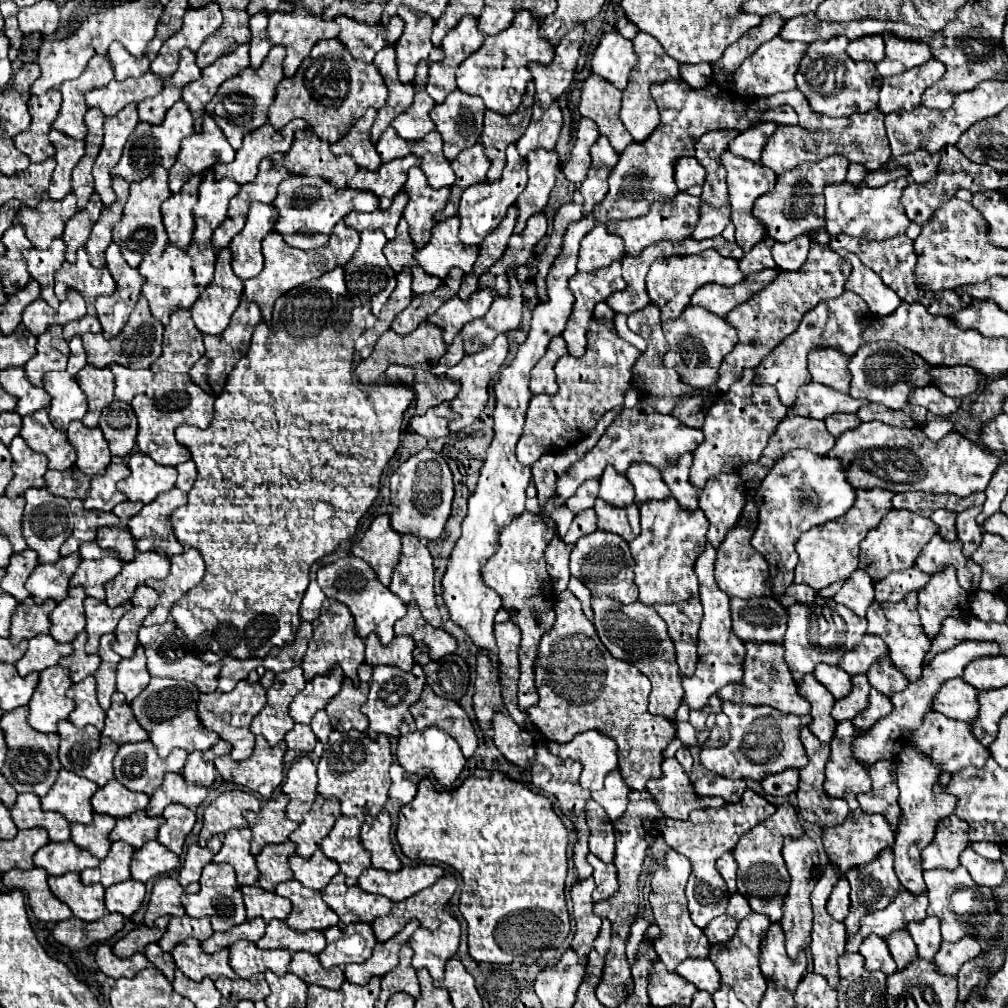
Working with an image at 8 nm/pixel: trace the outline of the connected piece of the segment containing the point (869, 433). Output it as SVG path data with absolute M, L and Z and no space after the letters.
M863 422L859 428L843 432L837 438L829 456L839 458L847 470L847 480L855 488L871 490L883 488L889 492L921 490L931 494L957 494L969 496L983 492L993 472L1003 462L1003 456L981 448L959 432L949 432L945 438L933 442L923 436L921 428L907 430L883 422Z

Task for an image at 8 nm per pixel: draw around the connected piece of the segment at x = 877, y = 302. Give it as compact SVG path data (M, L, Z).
M841 248L841 254L853 266L851 276L845 284L845 290L859 294L867 302L869 310L877 316L889 316L891 312L895 312L895 308L899 308L901 304L899 296L887 284L883 284L883 280L879 280L879 276L871 268L867 268L855 254L843 248Z

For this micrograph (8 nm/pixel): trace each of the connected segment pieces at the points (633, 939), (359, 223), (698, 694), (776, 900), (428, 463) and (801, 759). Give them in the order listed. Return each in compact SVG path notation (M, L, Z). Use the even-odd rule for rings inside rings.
M637 918L633 924L631 924L631 934L629 934L629 942L627 942L627 958L629 962L633 964L635 960L635 952L637 952L637 944L645 938L645 930L651 922L645 920L645 918Z
M399 192L393 198L393 204L389 210L375 210L373 212L349 212L345 216L345 224L355 228L357 232L363 230L381 230L391 240L395 238L399 218L403 216L403 208L407 206L407 194Z
M707 544L705 552L697 558L695 562L695 572L699 576L699 594L701 594L701 604L705 608L705 616L701 620L701 630L699 630L699 642L697 642L697 670L691 678L683 678L683 688L685 688L685 702L691 710L701 710L709 704L711 696L717 696L719 690L727 684L743 684L743 656L745 656L745 644L733 634L731 628L731 598L719 590L713 578L715 570L715 548Z
M783 802L781 806L777 806L777 812L771 818L767 818L765 822L749 830L733 850L733 856L739 864L737 868L739 894L743 894L749 900L753 912L767 914L771 922L779 922L783 918L783 896L787 894L787 888L789 888L787 866L783 864L783 856L781 856L783 842L787 836L799 838L803 834L805 832L799 822L797 810L789 802Z
M421 450L401 464L391 476L391 526L399 534L435 540L441 536L453 504L453 474L443 456L433 450Z
M723 702L723 712L729 716L731 726L731 738L721 748L709 748L701 750L699 758L701 764L717 772L723 778L751 778L751 780L763 780L769 774L783 772L787 768L803 768L807 764L805 748L799 740L801 728L811 724L811 716L795 716L795 714L783 714L771 706L749 706L749 704L735 704L735 702Z

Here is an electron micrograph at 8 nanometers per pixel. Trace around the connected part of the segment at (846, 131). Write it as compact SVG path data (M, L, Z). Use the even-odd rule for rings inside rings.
M875 110L875 112L865 112L865 114L855 114L849 116L849 126L843 128L837 134L831 132L811 132L799 126L779 126L779 130L775 132L775 136L771 136L771 140L767 142L767 148L763 150L761 156L761 164L771 168L773 172L783 174L795 166L799 166L801 162L811 162L811 160L823 160L831 154L841 154L845 156L849 162L855 164L863 164L869 170L881 168L887 164L891 150L889 150L889 140L885 136L885 114Z

